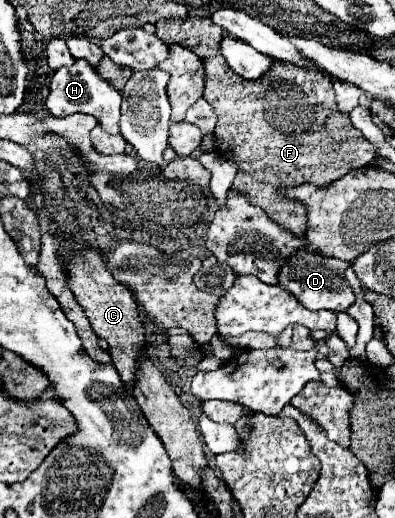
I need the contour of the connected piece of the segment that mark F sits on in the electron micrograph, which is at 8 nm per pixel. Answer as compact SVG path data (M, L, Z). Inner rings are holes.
M220 54L206 58L204 66L204 98L218 114L218 124L214 130L216 152L224 160L230 160L238 166L238 174L230 190L242 192L246 198L250 198L250 204L260 206L278 226L290 230L298 238L306 238L306 206L286 196L278 196L278 192L282 192L282 188L294 188L302 184L330 186L350 170L368 166L376 156L376 148L362 136L360 130L352 126L348 114L338 112L332 78L326 72L308 72L308 68L298 68L296 64L282 64L282 60L274 60L270 72L266 72L262 80L242 80L242 76L228 68Z

